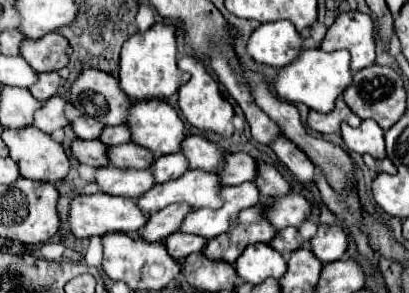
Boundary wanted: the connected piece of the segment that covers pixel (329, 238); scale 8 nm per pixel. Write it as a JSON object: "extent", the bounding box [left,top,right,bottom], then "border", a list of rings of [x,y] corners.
{"extent":[311,224,347,264],"border":[[[321,224],[317,234],[311,238],[311,252],[319,258],[321,264],[335,262],[343,256],[347,248],[347,234],[341,226]]]}

